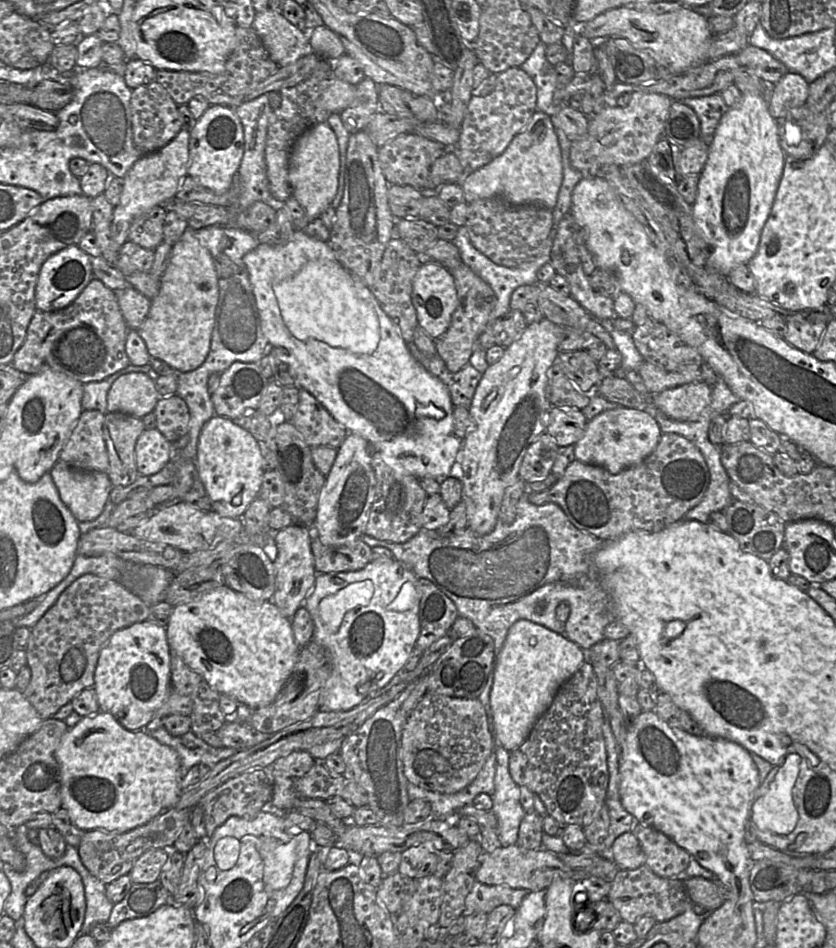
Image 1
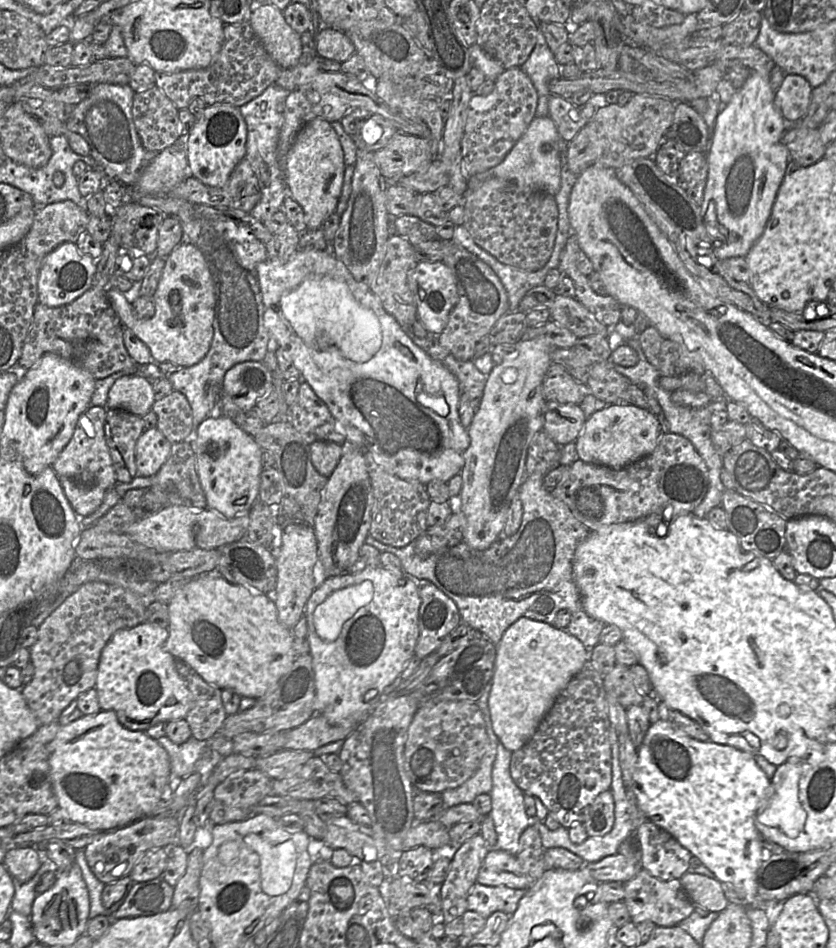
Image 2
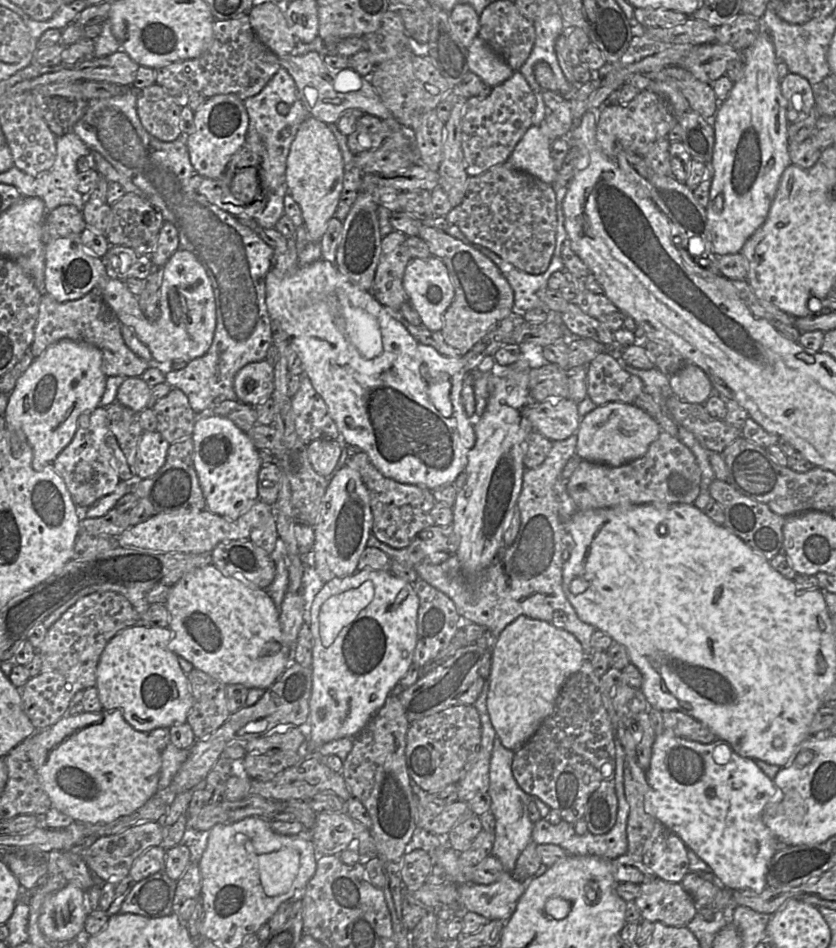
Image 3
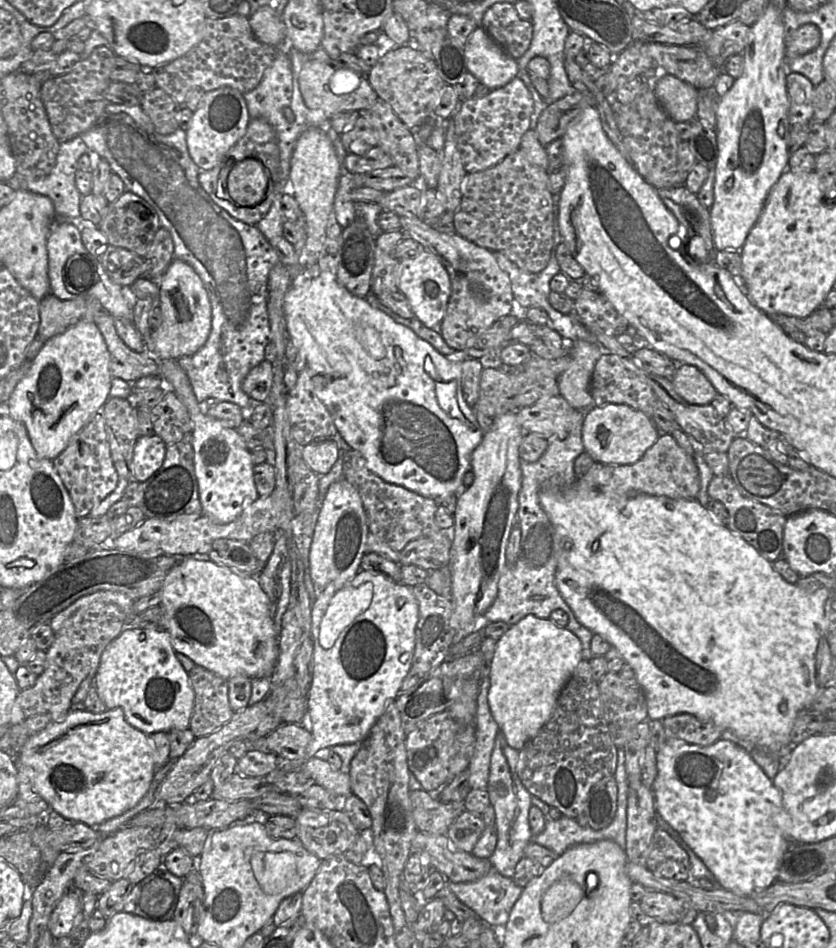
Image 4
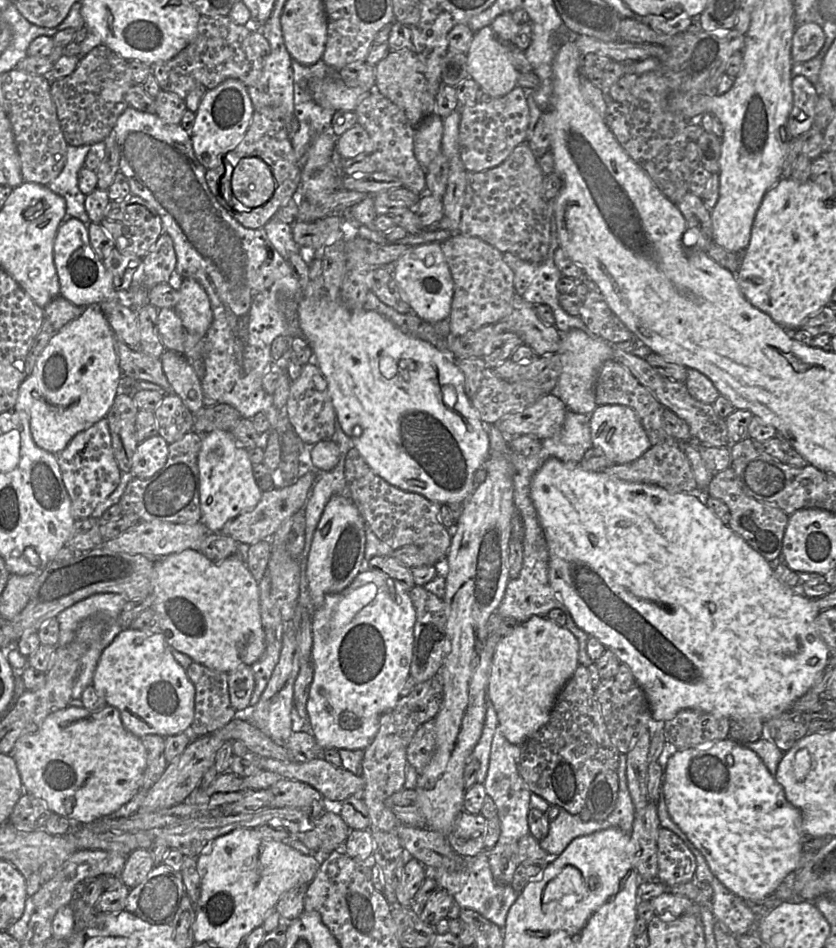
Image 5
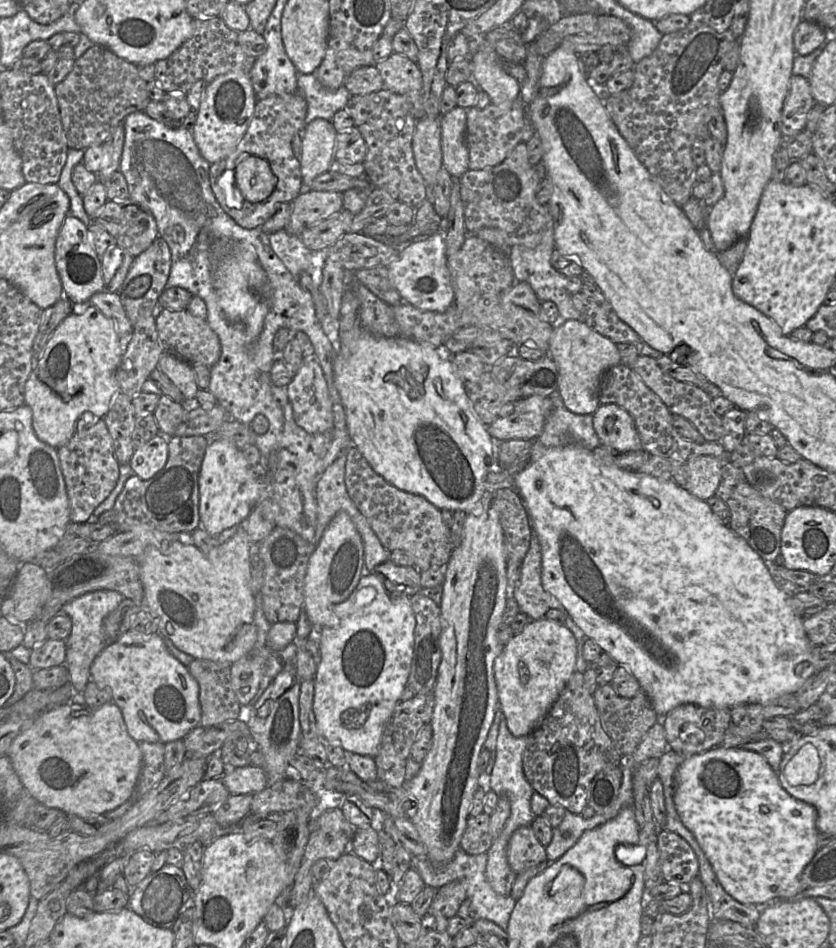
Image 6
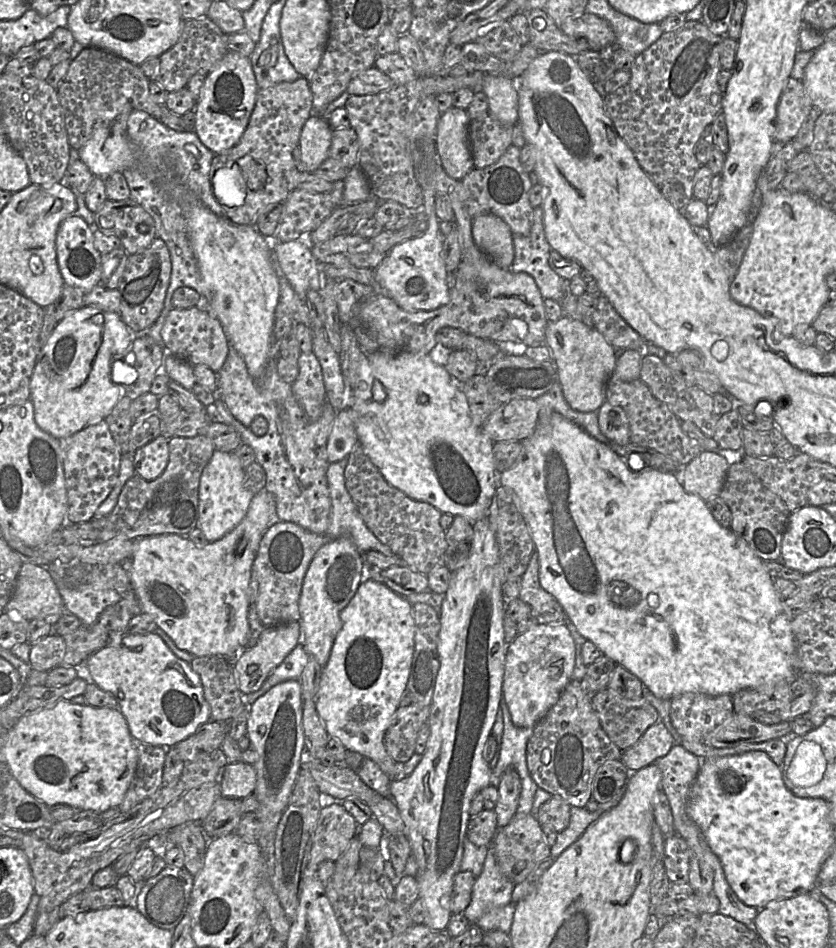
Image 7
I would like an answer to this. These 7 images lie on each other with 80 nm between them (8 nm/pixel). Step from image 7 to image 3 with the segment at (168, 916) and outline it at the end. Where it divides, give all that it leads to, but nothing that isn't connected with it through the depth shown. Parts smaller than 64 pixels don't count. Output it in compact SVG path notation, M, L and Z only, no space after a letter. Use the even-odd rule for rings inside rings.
M162 869L138 882L121 904L120 913L133 913L145 917L162 917L173 912L173 898L177 881Z

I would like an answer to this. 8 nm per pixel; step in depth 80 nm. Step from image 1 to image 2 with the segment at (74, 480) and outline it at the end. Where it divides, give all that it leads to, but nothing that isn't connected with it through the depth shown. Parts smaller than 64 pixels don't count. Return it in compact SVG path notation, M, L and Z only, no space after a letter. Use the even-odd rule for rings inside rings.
M67 477L59 478L68 501L79 516L92 514L102 504L106 493L103 488L82 485Z

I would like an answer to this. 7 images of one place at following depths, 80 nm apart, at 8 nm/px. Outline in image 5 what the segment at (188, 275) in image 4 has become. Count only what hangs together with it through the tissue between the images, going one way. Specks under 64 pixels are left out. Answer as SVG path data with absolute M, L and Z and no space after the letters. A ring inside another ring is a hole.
M186 278L178 289L179 300L174 310L183 326L194 335L206 336L213 321L209 297L194 279Z

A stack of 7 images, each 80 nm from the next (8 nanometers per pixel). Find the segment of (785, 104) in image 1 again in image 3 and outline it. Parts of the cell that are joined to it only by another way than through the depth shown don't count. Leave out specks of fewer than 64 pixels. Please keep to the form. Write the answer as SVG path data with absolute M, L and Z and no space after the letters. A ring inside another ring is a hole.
M789 72L781 80L780 87L787 102L788 123L796 123L807 118L815 105L813 88L808 80L798 74Z

